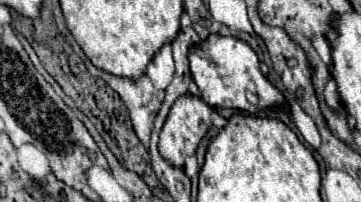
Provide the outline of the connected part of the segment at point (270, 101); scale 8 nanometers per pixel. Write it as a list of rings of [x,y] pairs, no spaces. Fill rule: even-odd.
[[[211,34],[207,40],[201,42],[199,48],[191,50],[189,62],[193,80],[203,92],[203,100],[211,108],[235,108],[245,110],[249,114],[265,112],[269,108],[285,108],[285,96],[259,70],[257,54],[251,50],[249,44],[233,36]]]

